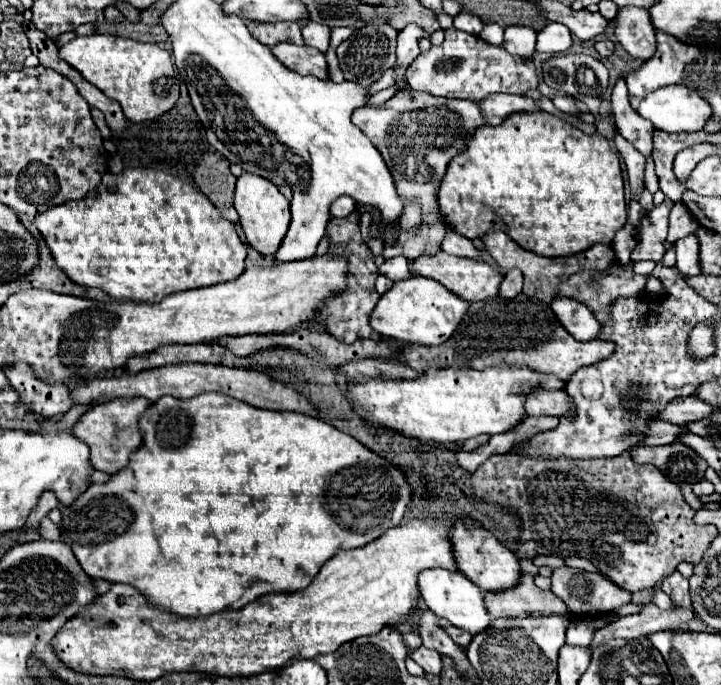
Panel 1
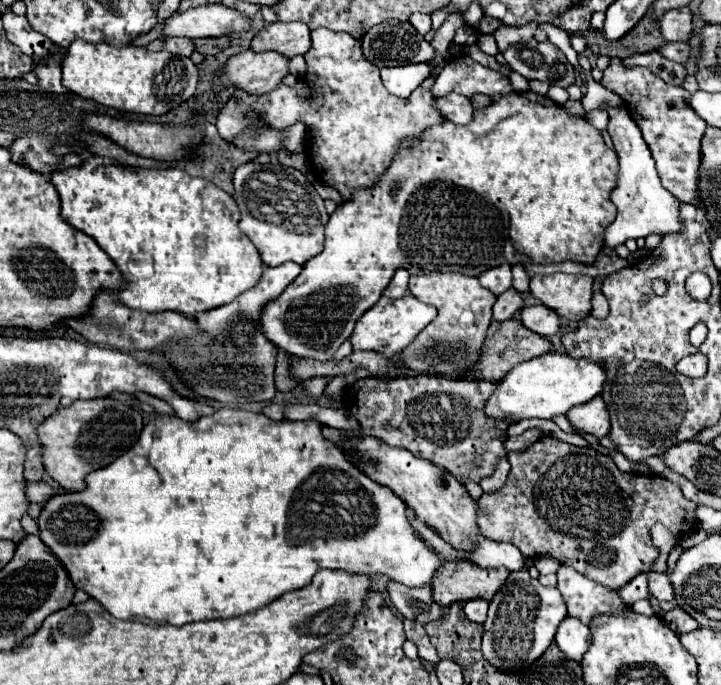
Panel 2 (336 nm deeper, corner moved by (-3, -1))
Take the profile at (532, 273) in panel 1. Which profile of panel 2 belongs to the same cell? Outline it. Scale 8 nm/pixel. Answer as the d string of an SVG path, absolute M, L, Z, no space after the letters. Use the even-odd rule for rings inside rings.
M584 274L532 276L530 294L566 320L582 320L592 310L592 278Z

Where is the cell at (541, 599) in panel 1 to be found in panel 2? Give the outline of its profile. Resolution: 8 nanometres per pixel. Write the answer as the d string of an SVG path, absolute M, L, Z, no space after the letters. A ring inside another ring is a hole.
M448 560L432 582L432 596L440 606L476 598L490 602L500 586L504 586L508 576L510 570L506 568L480 568L470 560Z

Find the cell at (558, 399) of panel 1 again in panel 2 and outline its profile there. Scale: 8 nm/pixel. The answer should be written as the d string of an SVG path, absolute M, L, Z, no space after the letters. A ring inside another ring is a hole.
M600 396L592 398L592 400L576 406L576 408L570 408L566 418L576 430L590 432L598 438L608 436L608 432L610 432L610 418L608 418L604 400Z

